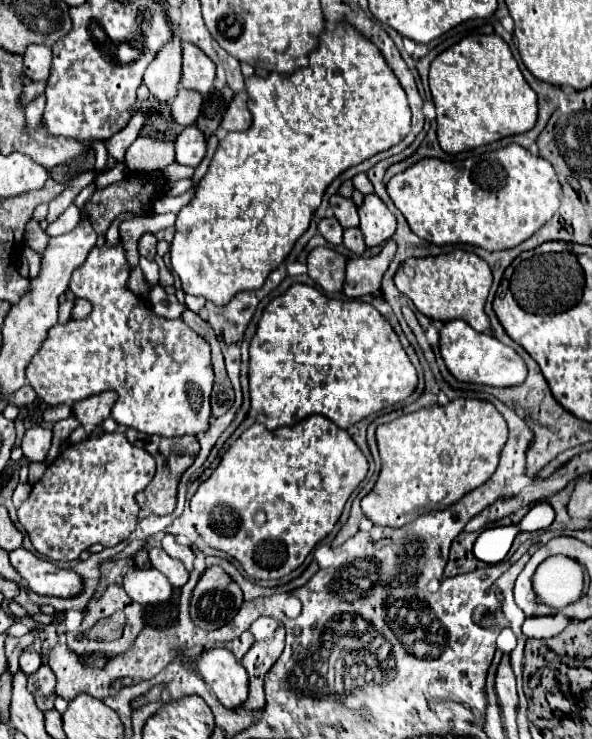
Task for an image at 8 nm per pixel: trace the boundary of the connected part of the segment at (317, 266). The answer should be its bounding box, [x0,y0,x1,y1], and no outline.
[308,246,346,292]

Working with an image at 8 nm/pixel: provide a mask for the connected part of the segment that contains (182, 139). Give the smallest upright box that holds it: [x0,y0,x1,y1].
[176,126,206,168]

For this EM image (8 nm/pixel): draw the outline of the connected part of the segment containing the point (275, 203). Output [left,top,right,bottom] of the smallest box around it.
[170,24,410,306]

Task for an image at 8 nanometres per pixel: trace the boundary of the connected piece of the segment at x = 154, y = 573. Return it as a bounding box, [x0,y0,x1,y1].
[122,568,172,604]

